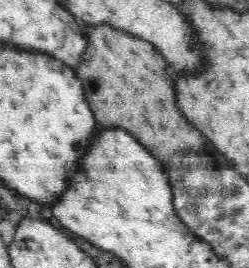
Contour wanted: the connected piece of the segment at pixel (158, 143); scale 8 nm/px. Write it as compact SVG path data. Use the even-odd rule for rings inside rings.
M105 23L85 26L85 34L89 44L75 72L79 80L83 80L85 98L97 126L111 124L110 128L115 126L135 132L138 140L161 162L177 150L207 148L208 138L193 128L179 112L175 90L171 88L171 76L165 70L165 58L153 48L153 44L133 38Z

